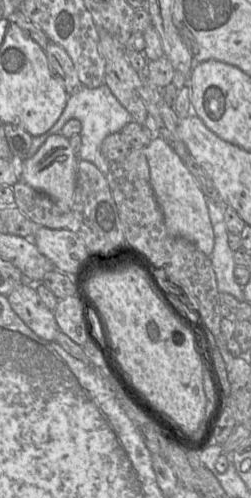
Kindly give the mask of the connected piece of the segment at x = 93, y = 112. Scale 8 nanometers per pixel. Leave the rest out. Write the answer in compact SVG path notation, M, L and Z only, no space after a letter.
M105 84L98 88L83 87L78 93L69 96L66 107L53 125L45 134L33 137L32 144L28 152L28 158L34 156L46 139L53 134L60 134L63 126L70 120L77 119L81 123L81 148L78 154L79 160L85 160L93 163L105 176L109 171L110 162L103 156L101 145L103 140L110 134L120 133L120 131L131 121L130 113L120 104L112 94L109 87Z

